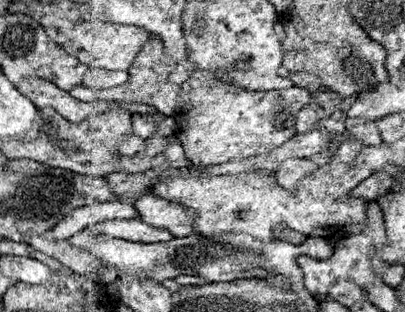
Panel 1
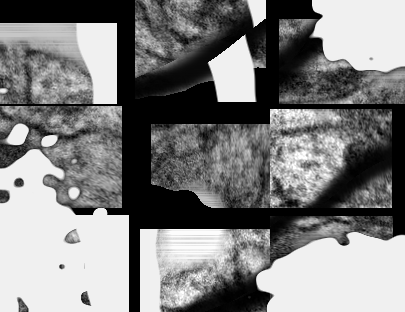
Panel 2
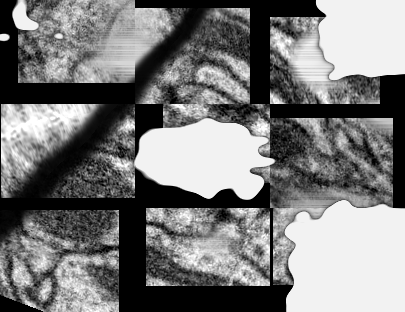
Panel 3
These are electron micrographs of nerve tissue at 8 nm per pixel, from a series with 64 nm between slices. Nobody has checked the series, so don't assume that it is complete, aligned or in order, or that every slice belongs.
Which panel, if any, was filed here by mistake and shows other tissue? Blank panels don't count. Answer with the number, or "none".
none

